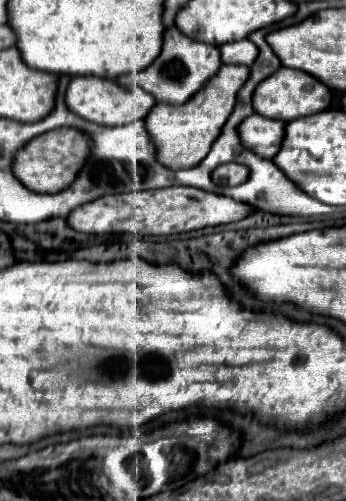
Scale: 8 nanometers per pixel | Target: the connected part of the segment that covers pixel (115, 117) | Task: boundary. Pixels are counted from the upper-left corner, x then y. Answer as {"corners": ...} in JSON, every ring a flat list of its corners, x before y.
{"corners":[[82,75,82,77,74,77,70,81,68,91,66,91,66,103,68,103,70,111,74,111,76,115,80,115,92,123,124,125,124,123,130,123,136,119,144,119,150,113,150,109,156,105,156,99,138,85,132,85,132,89,128,89,118,83,112,83,110,79]]}

